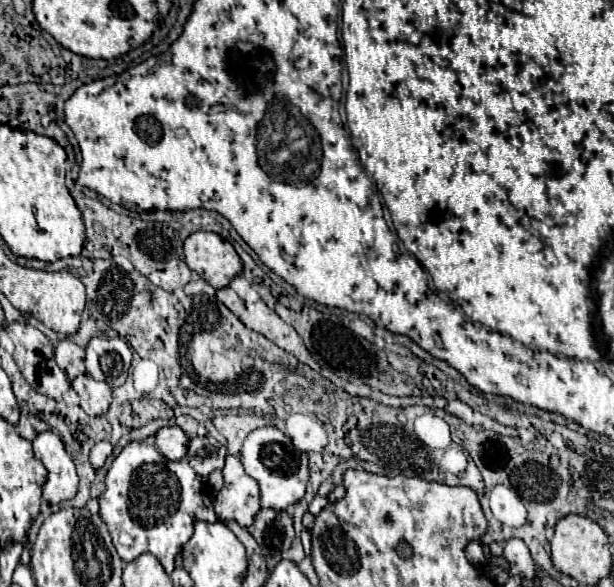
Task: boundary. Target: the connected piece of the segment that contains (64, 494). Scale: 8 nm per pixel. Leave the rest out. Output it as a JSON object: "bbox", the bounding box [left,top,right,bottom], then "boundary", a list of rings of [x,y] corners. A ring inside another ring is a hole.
{"bbox":[33,430,79,504],"boundary":[[[51,430],[41,432],[33,440],[33,452],[49,470],[47,482],[43,486],[43,499],[49,504],[71,500],[77,494],[79,476],[75,472],[73,458],[65,450],[63,440]]]}

